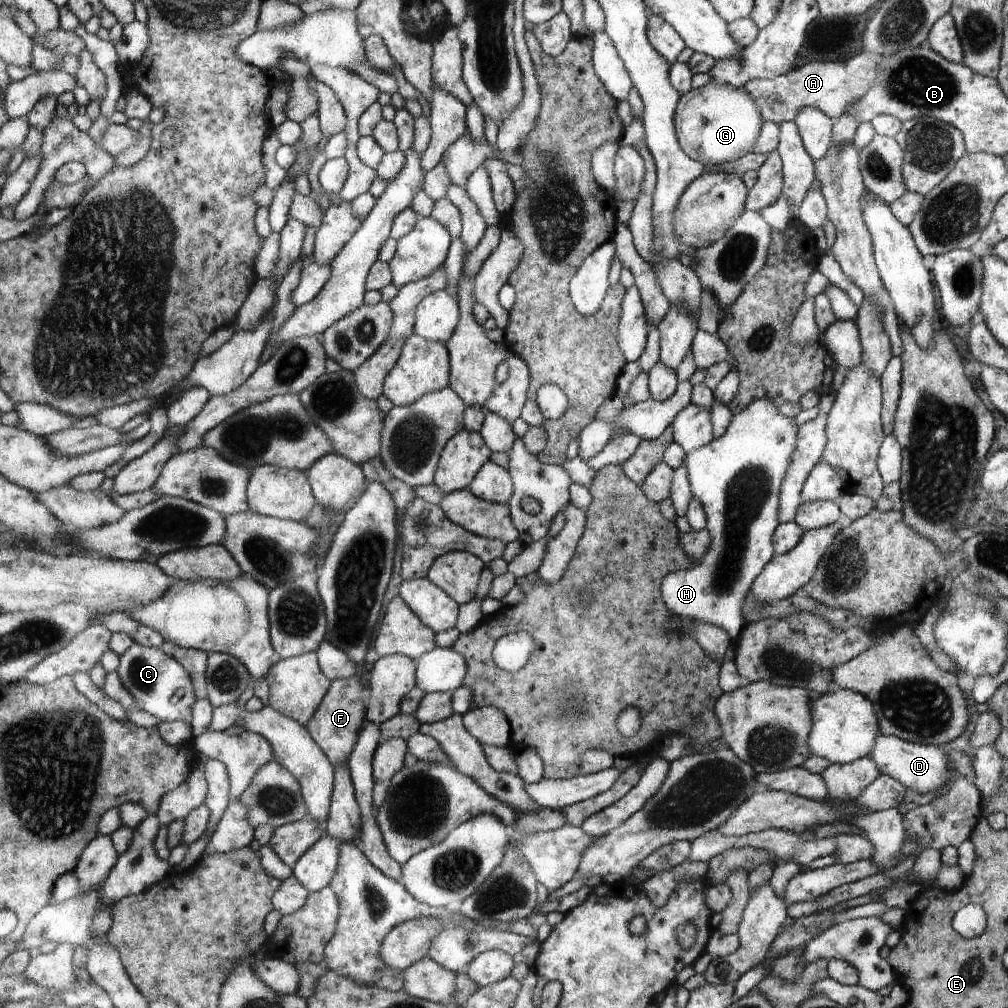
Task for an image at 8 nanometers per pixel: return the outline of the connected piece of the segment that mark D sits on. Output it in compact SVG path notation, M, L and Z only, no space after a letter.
M879 733L868 756L870 760L873 760L880 774L889 776L897 780L905 789L908 788L918 793L938 792L948 780L947 762L949 760L945 749L936 745L911 743L892 735Z

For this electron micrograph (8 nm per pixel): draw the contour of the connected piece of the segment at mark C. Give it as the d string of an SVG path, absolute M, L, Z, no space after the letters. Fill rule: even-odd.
M136 641L120 658L117 672L123 686L133 694L135 700L143 711L162 721L184 721L192 725L193 708L198 702L198 697L190 673L173 657L158 647L147 647Z

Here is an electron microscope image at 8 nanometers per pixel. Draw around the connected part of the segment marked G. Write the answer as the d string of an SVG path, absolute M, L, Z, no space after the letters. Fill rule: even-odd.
M713 79L705 86L691 90L689 95L683 95L679 102L675 118L678 140L693 160L705 167L715 167L723 163L731 163L748 153L755 147L761 126L764 121L759 115L753 98L742 87L733 87L727 84L717 84Z

